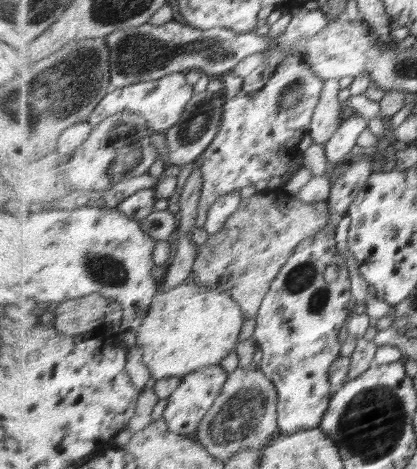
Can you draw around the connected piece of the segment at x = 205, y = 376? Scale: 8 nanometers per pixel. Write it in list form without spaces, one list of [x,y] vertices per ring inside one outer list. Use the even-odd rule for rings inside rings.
[[[222,365],[208,366],[184,377],[179,390],[169,399],[163,414],[163,417],[168,421],[170,430],[185,436],[192,434],[192,432],[198,433],[202,421],[211,412],[211,408],[216,404],[220,395],[223,394],[224,387],[227,386],[230,378],[231,373],[224,370]]]

